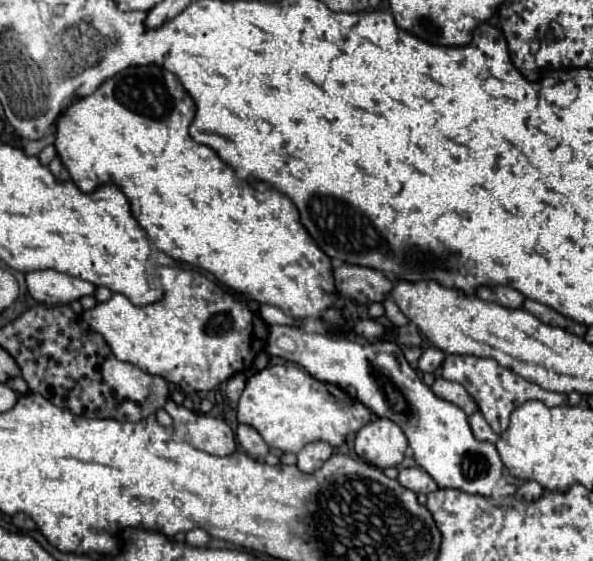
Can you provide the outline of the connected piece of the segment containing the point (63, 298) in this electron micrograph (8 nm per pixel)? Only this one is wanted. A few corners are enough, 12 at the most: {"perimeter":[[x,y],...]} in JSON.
{"perimeter":[[54,269],[26,275],[30,295],[68,305],[96,287]]}

